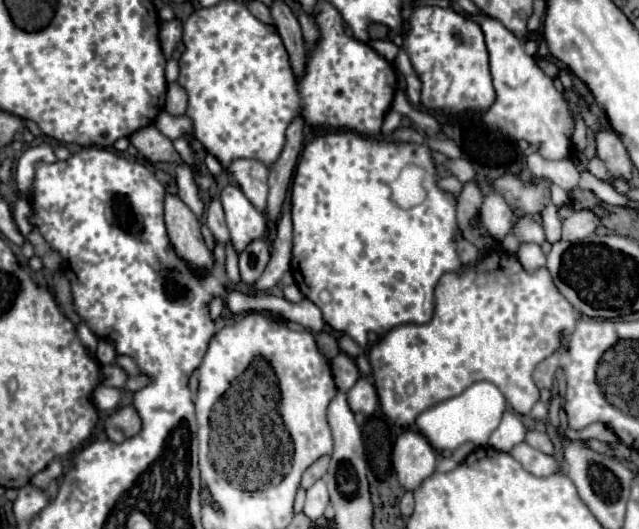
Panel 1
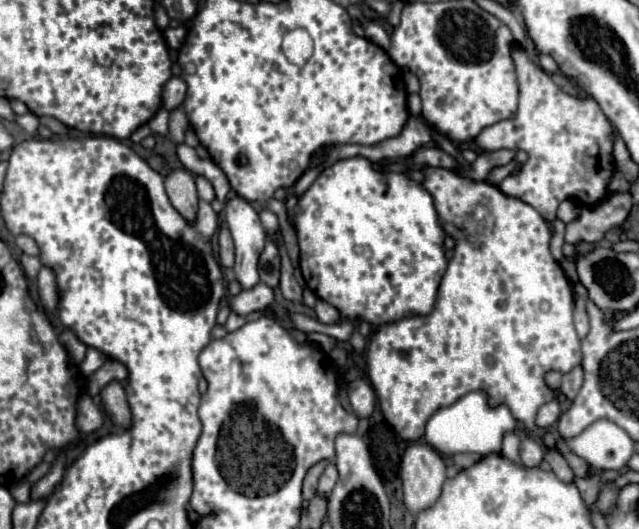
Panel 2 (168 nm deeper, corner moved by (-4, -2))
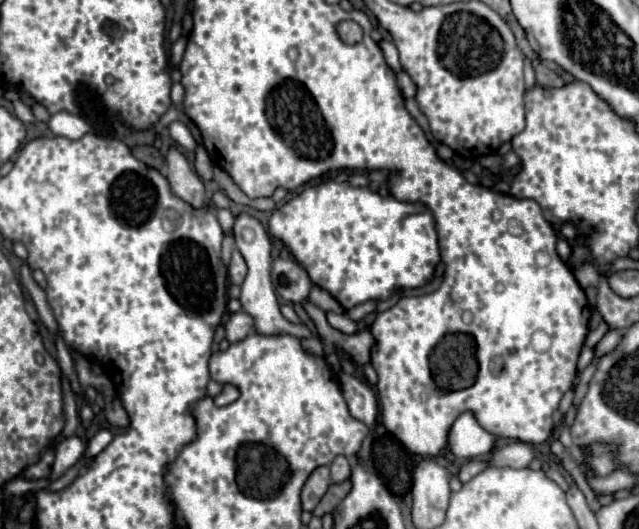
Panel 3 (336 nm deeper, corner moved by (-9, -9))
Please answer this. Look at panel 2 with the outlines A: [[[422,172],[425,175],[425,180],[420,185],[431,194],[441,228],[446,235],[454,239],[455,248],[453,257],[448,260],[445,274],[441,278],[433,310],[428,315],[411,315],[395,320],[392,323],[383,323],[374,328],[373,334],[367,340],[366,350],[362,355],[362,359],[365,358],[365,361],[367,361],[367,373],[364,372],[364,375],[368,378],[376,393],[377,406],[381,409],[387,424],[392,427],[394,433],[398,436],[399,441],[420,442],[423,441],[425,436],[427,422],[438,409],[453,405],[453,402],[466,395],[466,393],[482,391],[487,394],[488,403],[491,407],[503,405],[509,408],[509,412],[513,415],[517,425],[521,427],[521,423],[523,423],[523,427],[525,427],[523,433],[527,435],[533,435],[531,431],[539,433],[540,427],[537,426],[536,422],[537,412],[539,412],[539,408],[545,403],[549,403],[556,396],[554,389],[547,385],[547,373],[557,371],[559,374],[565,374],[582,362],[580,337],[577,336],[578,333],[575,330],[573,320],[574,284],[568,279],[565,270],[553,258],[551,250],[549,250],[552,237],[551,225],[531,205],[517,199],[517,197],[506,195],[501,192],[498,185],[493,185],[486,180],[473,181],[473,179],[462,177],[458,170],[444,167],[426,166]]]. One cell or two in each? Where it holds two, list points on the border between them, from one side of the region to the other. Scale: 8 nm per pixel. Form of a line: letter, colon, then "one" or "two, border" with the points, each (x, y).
A: one

